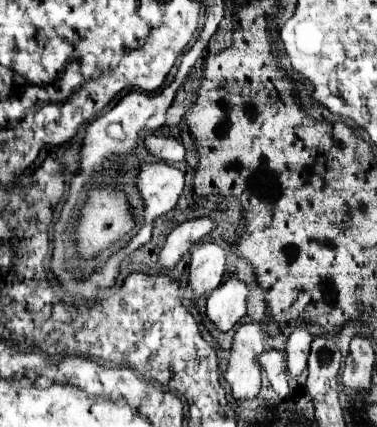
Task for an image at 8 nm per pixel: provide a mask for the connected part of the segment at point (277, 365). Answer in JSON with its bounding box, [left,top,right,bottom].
[259,351,289,397]

